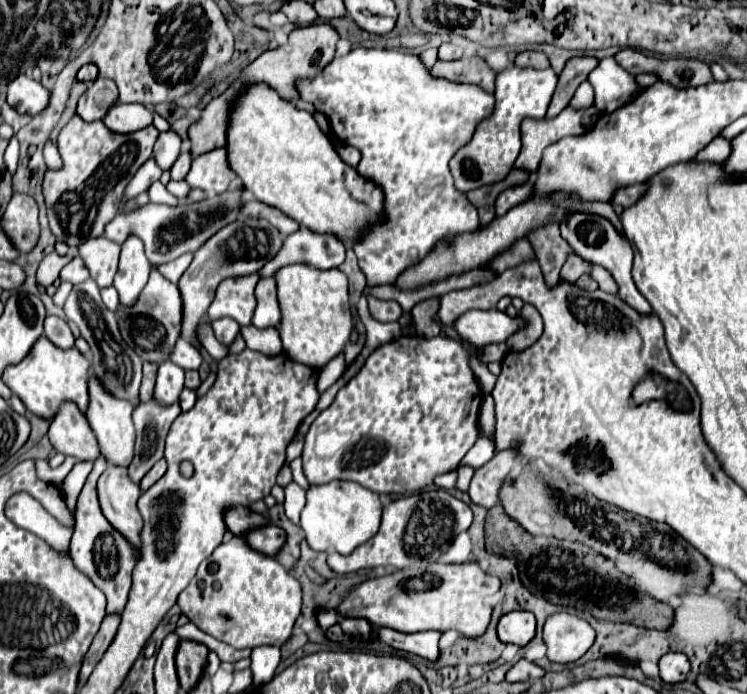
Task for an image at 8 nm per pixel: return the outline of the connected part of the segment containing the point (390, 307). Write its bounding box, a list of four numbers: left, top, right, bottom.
[368,295,402,321]

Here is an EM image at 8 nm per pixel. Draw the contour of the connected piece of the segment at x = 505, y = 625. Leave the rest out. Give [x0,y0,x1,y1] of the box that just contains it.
[498,611,536,645]

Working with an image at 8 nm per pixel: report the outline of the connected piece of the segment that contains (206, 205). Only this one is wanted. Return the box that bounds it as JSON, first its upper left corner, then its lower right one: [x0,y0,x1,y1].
[106,189,248,267]

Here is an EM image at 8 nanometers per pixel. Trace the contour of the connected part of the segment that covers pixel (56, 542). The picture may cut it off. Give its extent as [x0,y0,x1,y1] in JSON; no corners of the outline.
[6,493,74,553]

